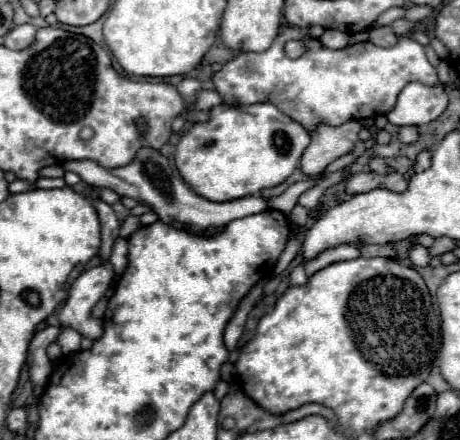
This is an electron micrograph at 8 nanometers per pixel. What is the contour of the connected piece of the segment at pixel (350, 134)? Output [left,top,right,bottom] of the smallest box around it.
[301,120,361,176]

